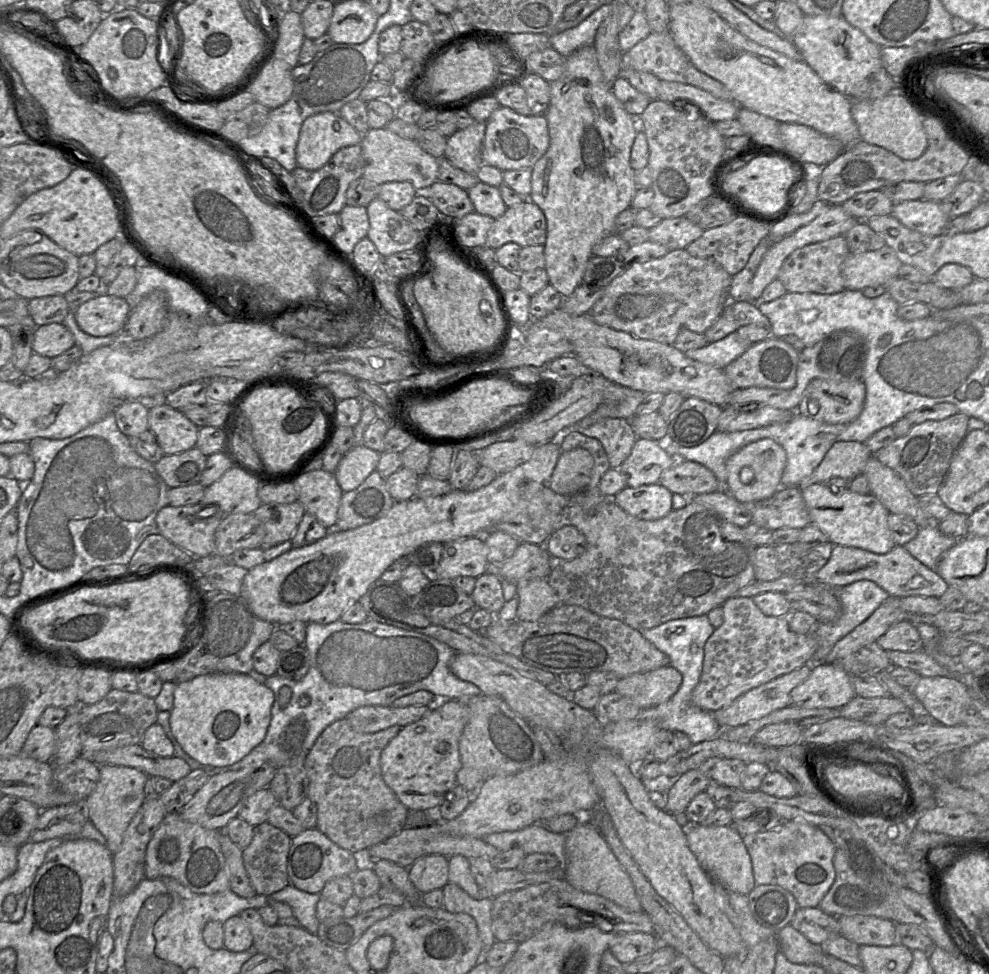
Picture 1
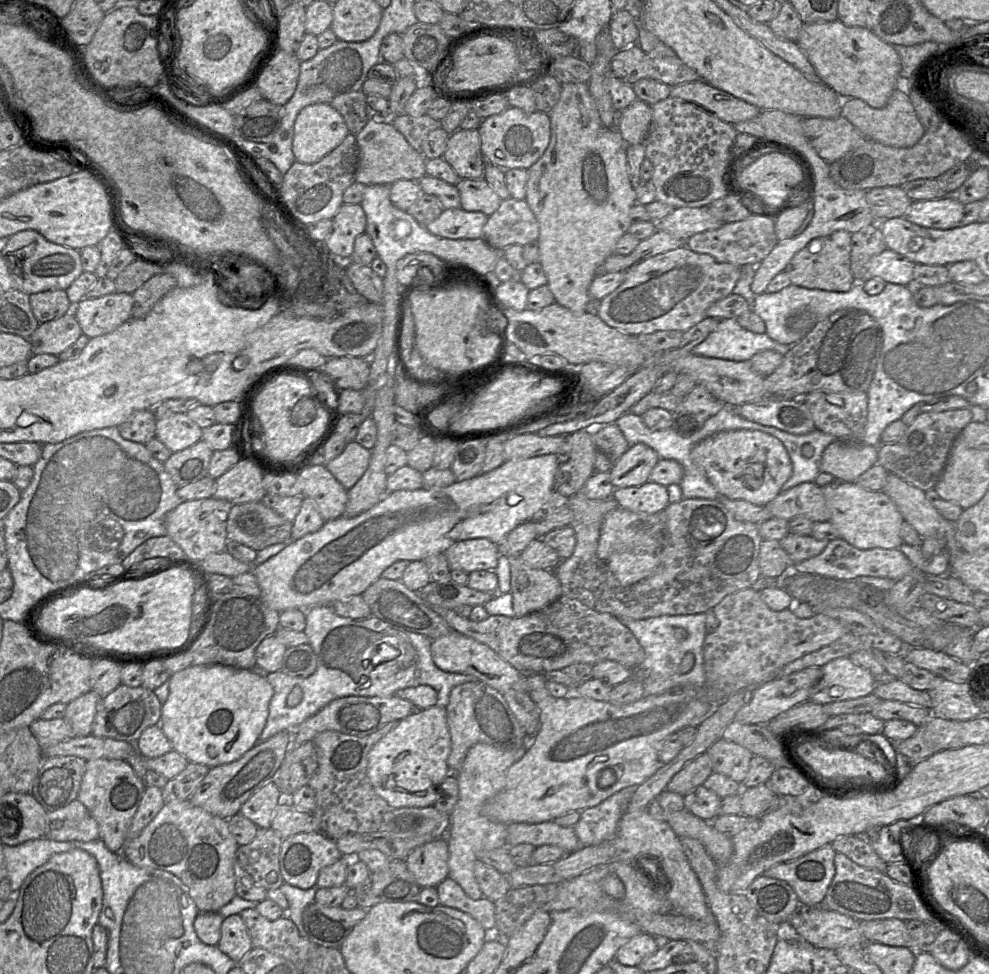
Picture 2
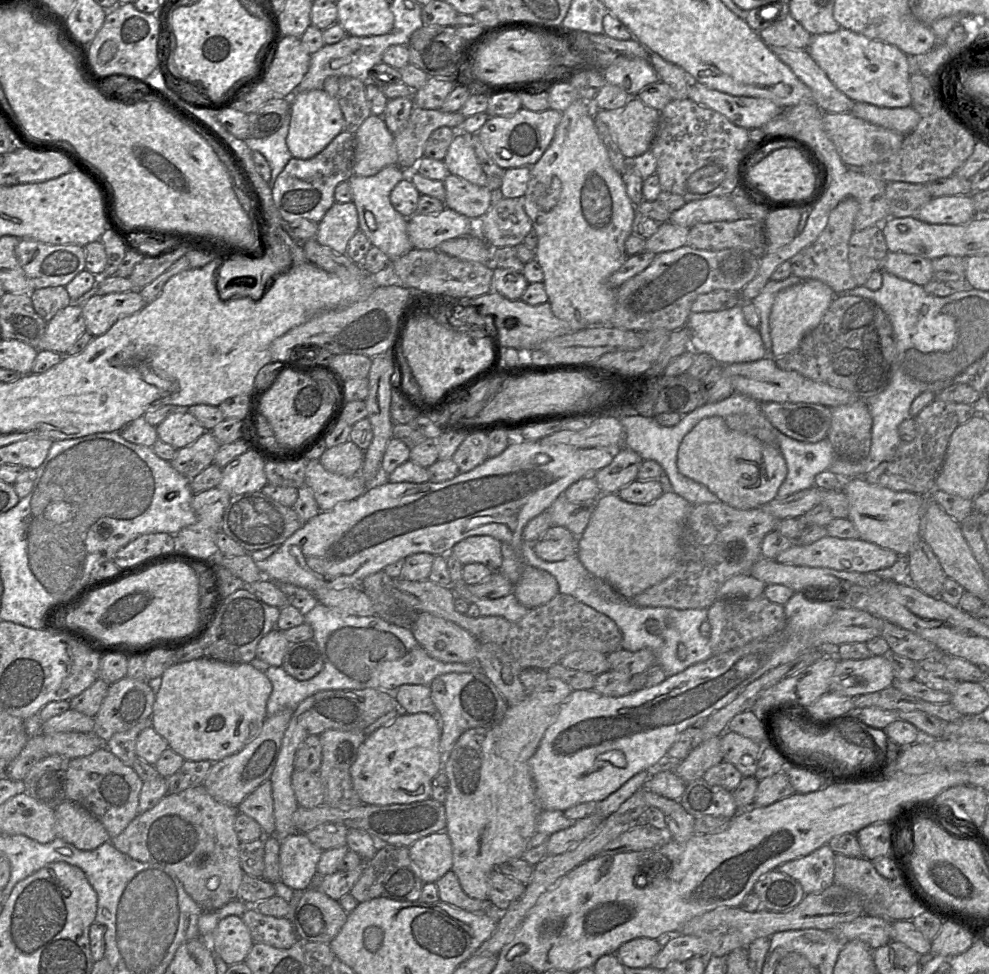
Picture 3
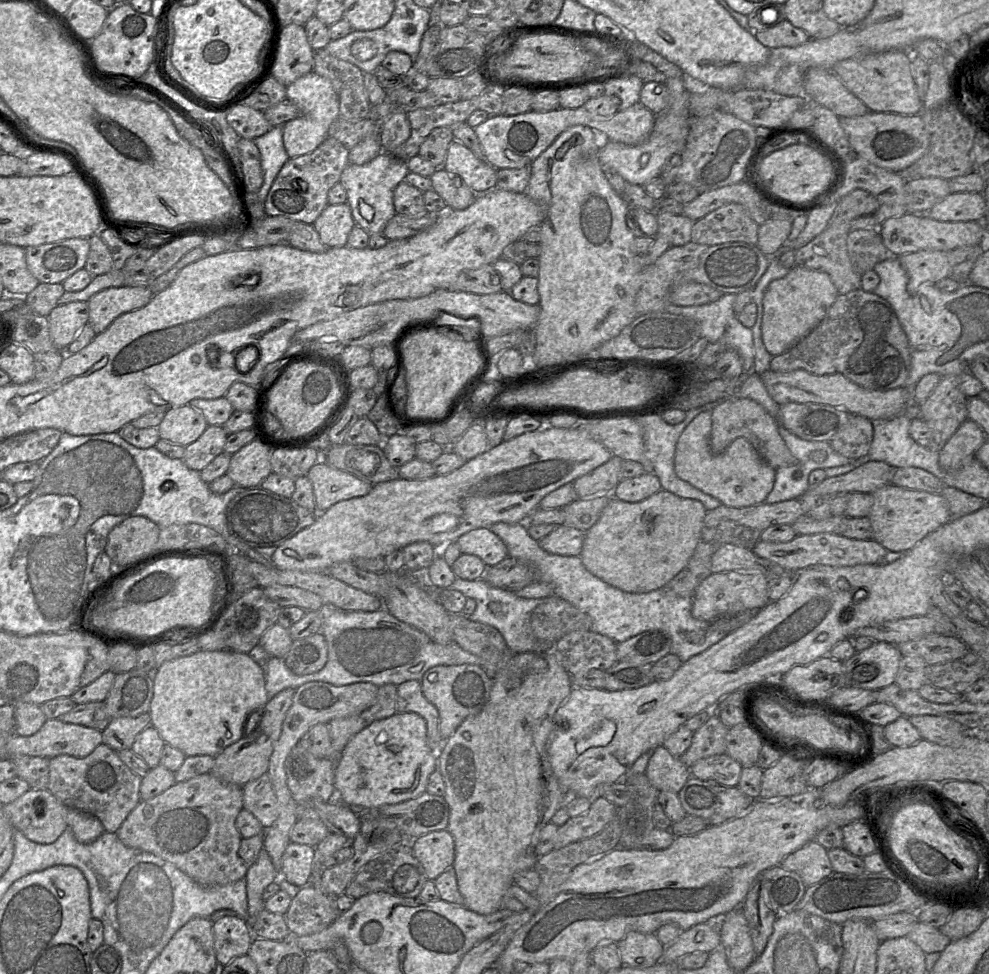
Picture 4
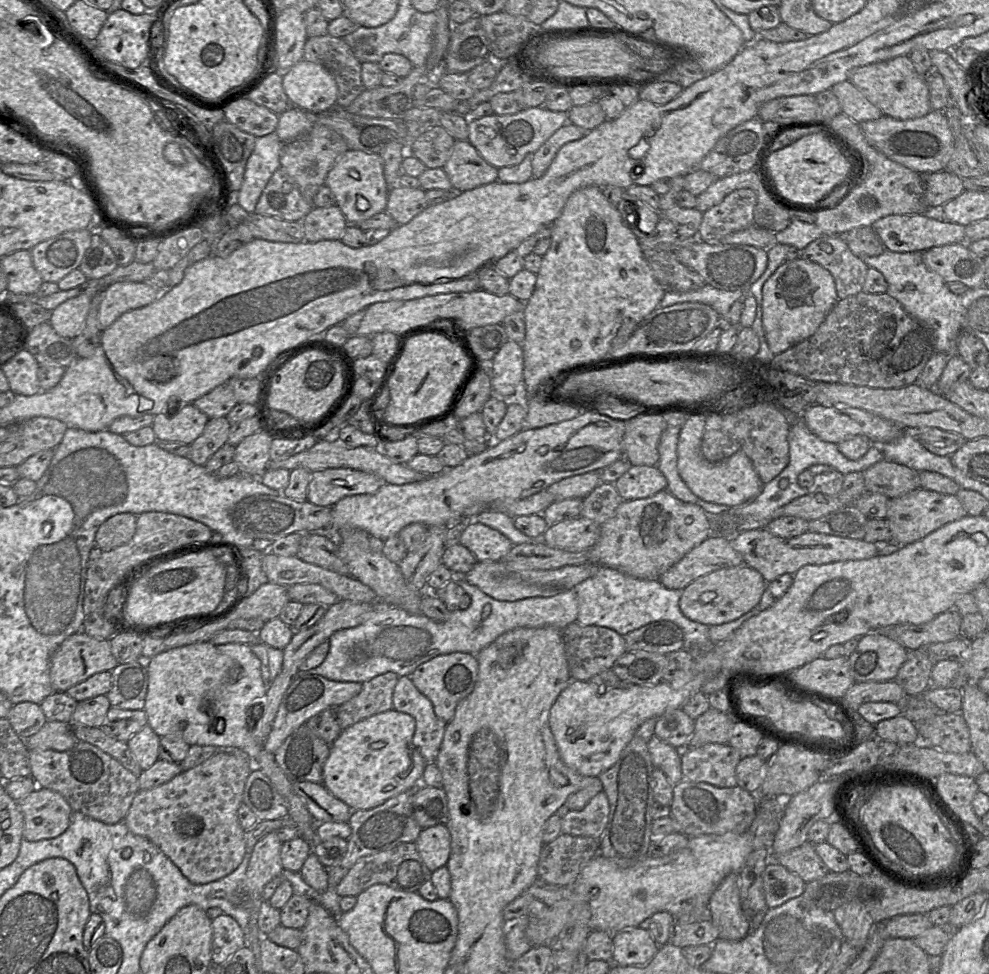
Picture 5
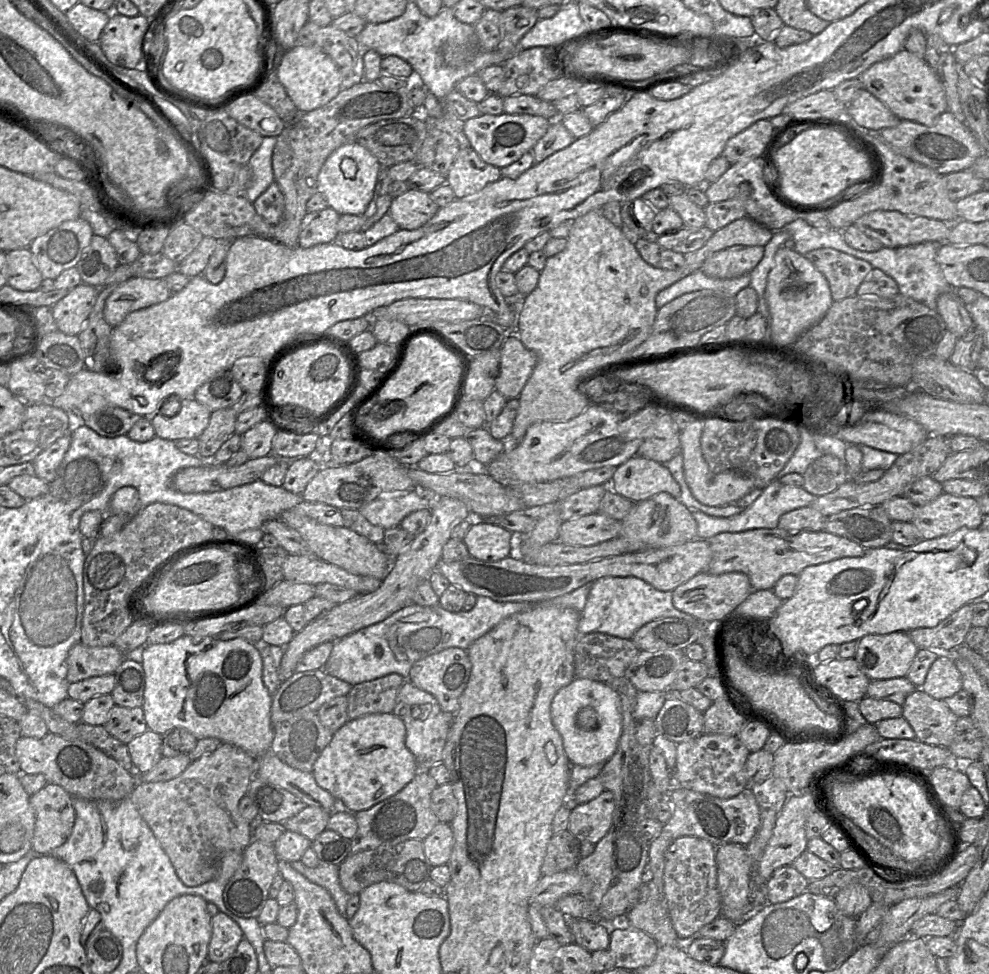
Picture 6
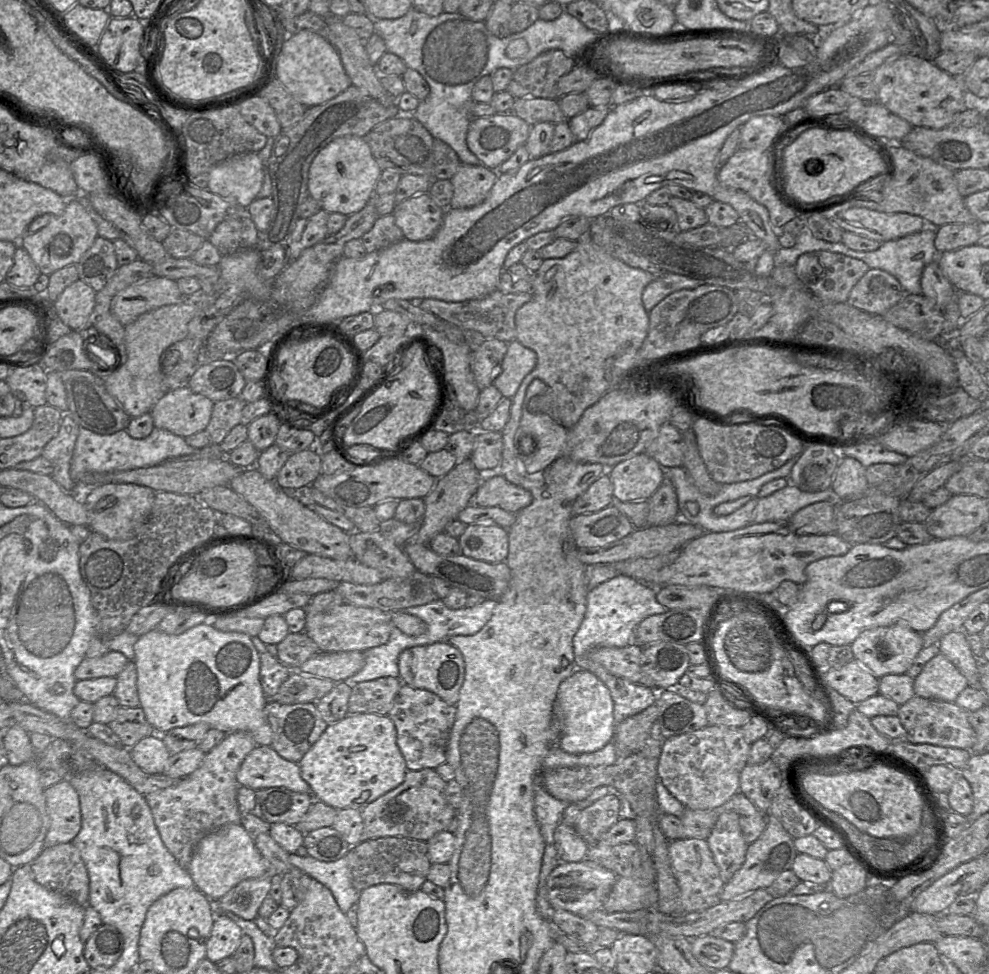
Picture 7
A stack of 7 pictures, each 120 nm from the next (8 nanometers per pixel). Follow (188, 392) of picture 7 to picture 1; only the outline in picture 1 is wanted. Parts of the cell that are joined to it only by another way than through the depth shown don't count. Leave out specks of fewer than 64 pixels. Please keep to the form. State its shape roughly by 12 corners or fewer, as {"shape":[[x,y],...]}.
{"shape":[[164,401],[148,425],[164,455],[196,445],[199,428]]}

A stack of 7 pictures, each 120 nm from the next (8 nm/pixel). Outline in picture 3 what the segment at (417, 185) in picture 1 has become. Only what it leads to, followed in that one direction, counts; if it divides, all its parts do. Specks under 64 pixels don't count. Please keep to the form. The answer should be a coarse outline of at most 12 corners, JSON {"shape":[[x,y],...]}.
{"shape":[[370,115],[354,136],[356,176],[398,165],[394,135]]}

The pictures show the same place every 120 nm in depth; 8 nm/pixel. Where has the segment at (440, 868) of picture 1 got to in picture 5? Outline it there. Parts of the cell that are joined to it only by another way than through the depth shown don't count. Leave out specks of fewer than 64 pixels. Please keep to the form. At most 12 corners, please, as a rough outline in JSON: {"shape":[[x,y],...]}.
{"shape":[[446,824],[422,829],[415,844],[431,873],[447,866]]}

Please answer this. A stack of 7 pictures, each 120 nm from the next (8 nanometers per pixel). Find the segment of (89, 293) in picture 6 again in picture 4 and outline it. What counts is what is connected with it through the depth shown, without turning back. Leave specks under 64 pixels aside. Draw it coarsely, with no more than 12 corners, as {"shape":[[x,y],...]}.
{"shape":[[85,301],[57,305],[47,316],[51,340],[66,351],[89,322]]}

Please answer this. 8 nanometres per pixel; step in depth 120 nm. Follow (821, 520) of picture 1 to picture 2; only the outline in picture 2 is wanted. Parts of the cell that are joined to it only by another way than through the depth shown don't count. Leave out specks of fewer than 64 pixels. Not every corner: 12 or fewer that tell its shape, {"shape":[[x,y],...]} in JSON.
{"shape":[[821,488],[829,521],[858,549],[903,544],[904,519],[883,491]]}

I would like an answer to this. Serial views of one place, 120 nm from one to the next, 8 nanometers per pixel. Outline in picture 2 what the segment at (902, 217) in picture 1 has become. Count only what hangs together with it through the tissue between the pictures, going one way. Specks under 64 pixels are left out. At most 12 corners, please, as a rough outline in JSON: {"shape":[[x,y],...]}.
{"shape":[[953,196],[913,201],[904,218],[925,228],[959,227]]}

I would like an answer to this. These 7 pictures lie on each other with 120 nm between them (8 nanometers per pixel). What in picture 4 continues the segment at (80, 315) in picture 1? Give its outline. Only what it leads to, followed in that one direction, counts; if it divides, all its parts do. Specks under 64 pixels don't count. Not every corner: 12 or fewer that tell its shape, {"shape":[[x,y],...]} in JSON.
{"shape":[[109,287],[88,303],[100,334],[153,297],[149,287]]}

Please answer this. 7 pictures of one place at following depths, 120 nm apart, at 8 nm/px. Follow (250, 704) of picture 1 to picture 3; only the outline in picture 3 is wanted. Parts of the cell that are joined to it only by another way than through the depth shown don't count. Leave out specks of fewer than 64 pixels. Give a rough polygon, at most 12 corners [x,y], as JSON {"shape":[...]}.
{"shape":[[174,663],[152,727],[184,760],[259,734],[272,684],[250,663]]}

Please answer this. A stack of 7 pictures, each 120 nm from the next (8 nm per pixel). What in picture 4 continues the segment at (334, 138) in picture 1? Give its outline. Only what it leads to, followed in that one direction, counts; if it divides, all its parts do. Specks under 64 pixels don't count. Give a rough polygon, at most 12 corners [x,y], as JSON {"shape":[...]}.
{"shape":[[313,71],[286,87],[302,117],[283,125],[289,158],[313,152],[339,117],[331,82]]}

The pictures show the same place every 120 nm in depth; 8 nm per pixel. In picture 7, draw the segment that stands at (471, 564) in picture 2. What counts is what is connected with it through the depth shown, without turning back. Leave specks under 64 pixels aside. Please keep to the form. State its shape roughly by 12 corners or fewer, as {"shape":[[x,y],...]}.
{"shape":[[469,524],[461,553],[499,563],[508,556],[508,530]]}

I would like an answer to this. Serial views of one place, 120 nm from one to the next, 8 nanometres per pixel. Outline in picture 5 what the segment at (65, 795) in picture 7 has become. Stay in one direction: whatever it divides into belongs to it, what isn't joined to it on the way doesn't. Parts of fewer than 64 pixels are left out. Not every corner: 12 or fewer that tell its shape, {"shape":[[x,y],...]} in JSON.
{"shape":[[37,787],[16,802],[27,841],[58,837],[73,810]]}

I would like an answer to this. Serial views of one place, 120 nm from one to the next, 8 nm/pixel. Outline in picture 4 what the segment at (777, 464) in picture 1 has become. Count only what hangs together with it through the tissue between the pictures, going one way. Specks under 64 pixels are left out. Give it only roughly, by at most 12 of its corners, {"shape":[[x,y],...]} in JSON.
{"shape":[[712,413],[684,429],[677,476],[729,507],[763,503],[776,470],[743,437],[709,445]]}

